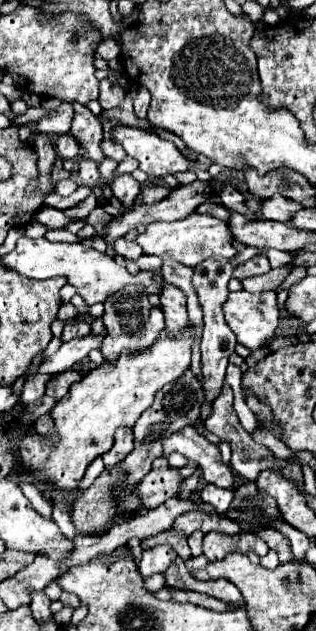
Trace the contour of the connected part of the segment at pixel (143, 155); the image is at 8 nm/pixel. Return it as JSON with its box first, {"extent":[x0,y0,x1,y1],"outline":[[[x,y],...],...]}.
{"extent":[111,125,189,177],"outline":[[[117,125],[111,129],[111,141],[119,143],[129,157],[137,159],[139,169],[151,177],[175,175],[189,167],[187,157],[181,155],[171,141],[161,139],[155,133]]]}

